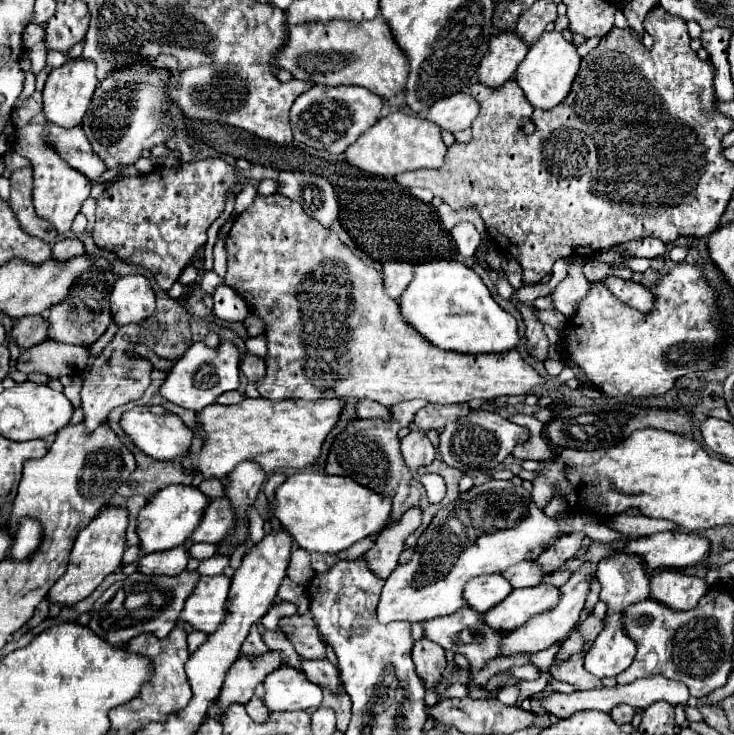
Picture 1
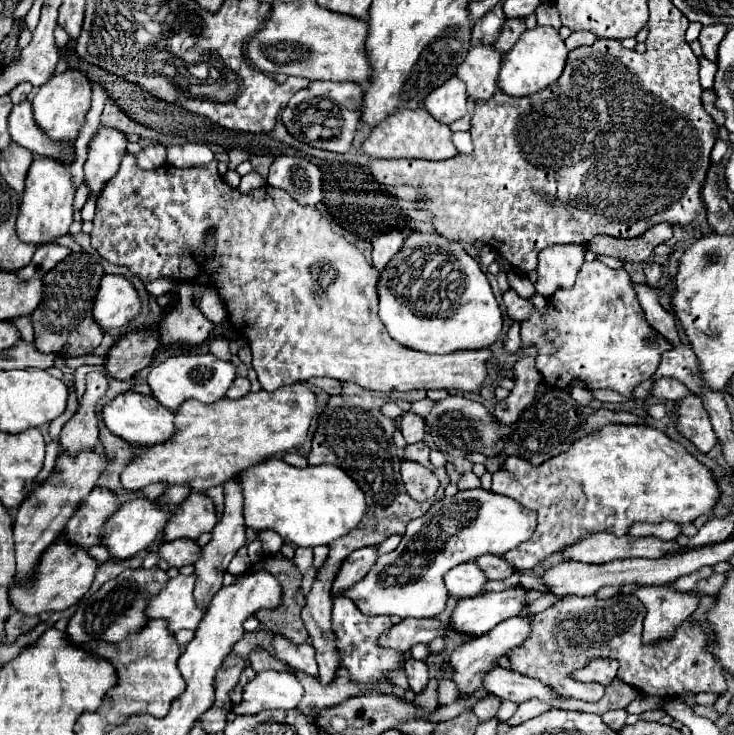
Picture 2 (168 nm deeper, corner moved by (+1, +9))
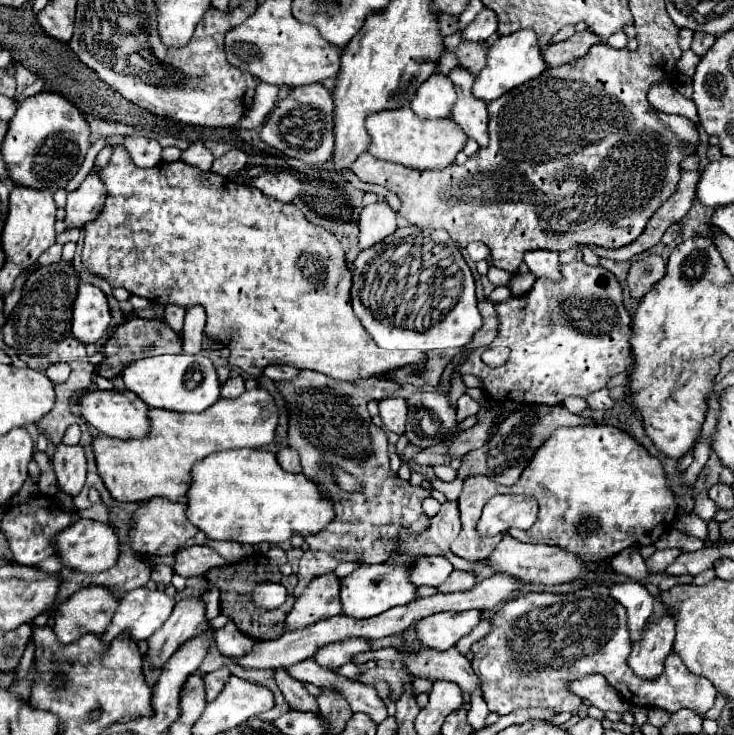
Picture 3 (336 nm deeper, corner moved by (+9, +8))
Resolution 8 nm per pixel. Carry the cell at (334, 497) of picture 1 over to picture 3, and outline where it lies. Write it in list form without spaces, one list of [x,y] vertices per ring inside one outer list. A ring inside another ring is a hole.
[[[231,449],[223,453],[213,453],[195,463],[191,469],[191,485],[187,491],[187,519],[199,531],[205,533],[209,541],[235,541],[235,543],[283,543],[291,539],[291,533],[311,535],[331,523],[333,509],[331,501],[319,493],[319,485],[309,481],[305,475],[287,473],[275,459],[275,453],[267,449]]]

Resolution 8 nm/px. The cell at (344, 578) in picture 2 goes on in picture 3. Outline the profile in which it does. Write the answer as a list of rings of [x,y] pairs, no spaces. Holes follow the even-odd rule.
[[[327,573],[327,577],[317,577],[305,587],[283,625],[285,631],[295,631],[335,615],[339,615],[339,579]]]

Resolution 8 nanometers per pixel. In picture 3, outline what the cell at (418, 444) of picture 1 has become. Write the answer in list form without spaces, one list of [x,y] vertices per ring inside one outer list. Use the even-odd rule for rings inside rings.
[[[387,397],[379,401],[379,417],[383,419],[383,425],[393,433],[405,431],[407,421],[407,405],[403,397]]]

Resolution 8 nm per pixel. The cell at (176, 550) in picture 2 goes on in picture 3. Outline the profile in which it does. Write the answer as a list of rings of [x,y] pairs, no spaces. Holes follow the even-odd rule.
[[[195,545],[189,549],[179,549],[175,573],[181,577],[203,577],[209,569],[225,567],[227,561],[207,545]]]

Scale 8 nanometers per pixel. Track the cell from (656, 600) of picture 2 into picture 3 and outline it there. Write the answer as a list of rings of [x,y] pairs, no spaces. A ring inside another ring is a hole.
[[[671,615],[649,619],[643,639],[633,645],[629,655],[629,667],[637,677],[657,679],[663,673],[663,663],[671,653],[675,639],[675,619]]]

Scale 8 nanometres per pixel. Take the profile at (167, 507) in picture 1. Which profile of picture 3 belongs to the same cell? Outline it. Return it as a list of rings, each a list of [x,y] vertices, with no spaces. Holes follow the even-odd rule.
[[[79,519],[67,529],[63,529],[59,535],[53,537],[51,541],[55,545],[55,551],[59,553],[61,561],[65,567],[81,573],[101,573],[107,571],[109,567],[115,565],[117,553],[119,553],[119,543],[115,531],[107,523],[97,523],[89,519]]]

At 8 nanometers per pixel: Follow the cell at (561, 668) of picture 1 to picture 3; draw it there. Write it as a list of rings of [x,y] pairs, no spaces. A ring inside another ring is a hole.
[[[577,589],[573,593],[559,593],[559,595],[547,591],[541,593],[529,591],[529,593],[515,595],[495,615],[491,615],[491,633],[479,639],[477,643],[473,643],[471,651],[473,651],[471,667],[481,681],[483,699],[489,711],[497,715],[507,715],[515,709],[525,709],[525,707],[543,707],[555,713],[563,713],[563,711],[573,713],[583,705],[583,701],[575,697],[567,689],[567,685],[569,681],[593,673],[603,675],[627,703],[637,705],[637,701],[643,699],[645,701],[641,703],[643,707],[659,707],[665,709],[667,713],[675,713],[679,709],[691,709],[703,717],[713,707],[717,695],[715,687],[705,677],[689,673],[689,669],[683,665],[683,661],[679,661],[679,657],[675,657],[675,653],[667,657],[665,671],[659,679],[643,681],[641,677],[635,677],[635,673],[631,673],[627,665],[631,645],[627,633],[625,607],[617,603],[613,597],[597,595],[591,589]]]

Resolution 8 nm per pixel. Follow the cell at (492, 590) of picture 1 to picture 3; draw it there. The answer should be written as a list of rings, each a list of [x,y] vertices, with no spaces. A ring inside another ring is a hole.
[[[423,555],[417,557],[409,567],[409,581],[417,587],[437,587],[443,581],[447,581],[449,573],[453,571],[453,565],[439,555]]]

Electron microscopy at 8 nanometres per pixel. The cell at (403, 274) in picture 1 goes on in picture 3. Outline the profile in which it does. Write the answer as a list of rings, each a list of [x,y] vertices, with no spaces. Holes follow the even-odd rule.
[[[371,203],[359,215],[359,247],[369,249],[397,229],[395,211],[387,203]]]

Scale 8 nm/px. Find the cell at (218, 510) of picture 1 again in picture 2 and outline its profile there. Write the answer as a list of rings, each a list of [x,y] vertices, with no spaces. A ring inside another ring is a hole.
[[[191,492],[185,502],[181,502],[167,524],[167,532],[163,534],[165,540],[175,538],[191,538],[197,540],[199,534],[211,532],[217,524],[217,510],[215,502],[203,492]]]

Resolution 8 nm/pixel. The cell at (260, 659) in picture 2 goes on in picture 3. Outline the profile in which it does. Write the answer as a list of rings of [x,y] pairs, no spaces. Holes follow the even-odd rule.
[[[279,669],[275,671],[275,679],[279,683],[279,687],[283,689],[283,695],[287,699],[287,703],[291,705],[291,709],[297,709],[297,711],[317,711],[319,713],[319,707],[317,707],[317,701],[313,695],[309,695],[309,691],[299,683],[295,681],[285,669]]]

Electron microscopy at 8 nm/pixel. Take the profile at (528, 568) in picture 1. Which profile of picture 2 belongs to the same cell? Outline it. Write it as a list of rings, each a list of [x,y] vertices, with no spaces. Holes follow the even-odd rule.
[[[479,556],[477,564],[487,572],[489,580],[505,580],[511,574],[515,574],[515,566],[511,566],[501,556]]]

